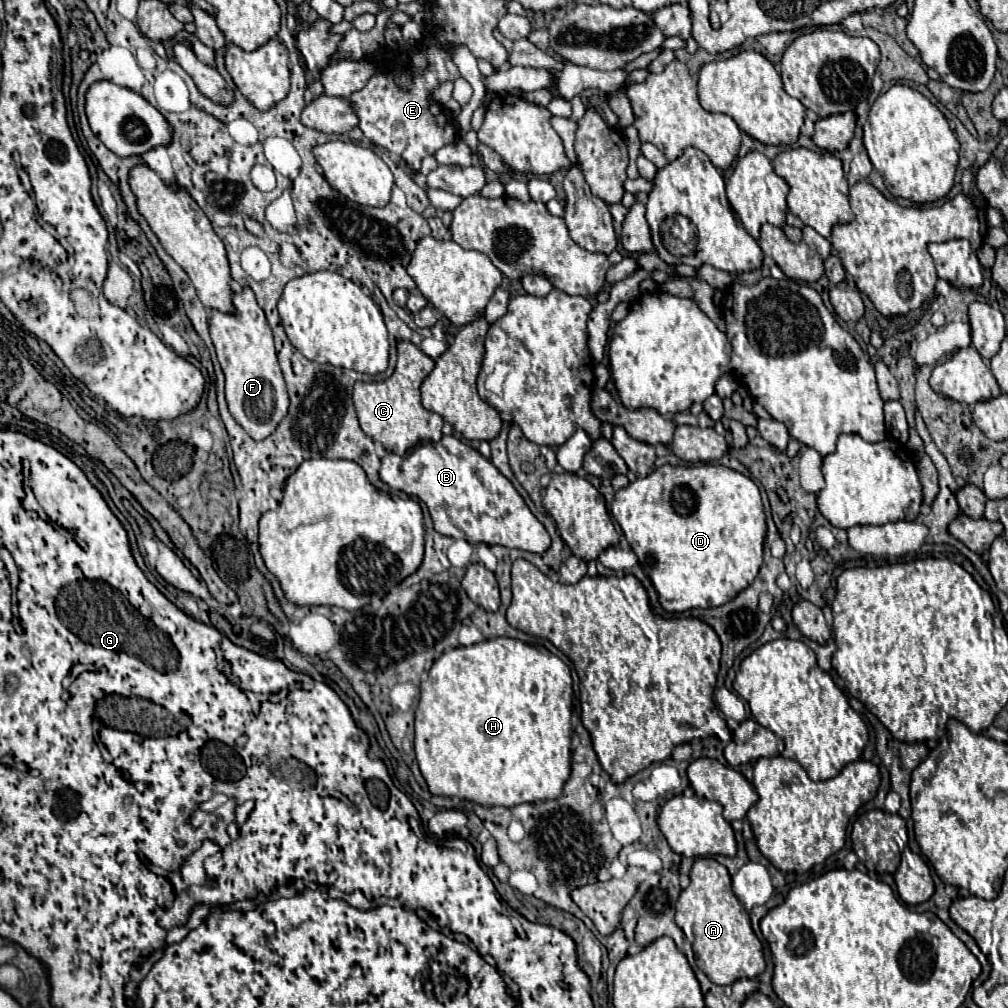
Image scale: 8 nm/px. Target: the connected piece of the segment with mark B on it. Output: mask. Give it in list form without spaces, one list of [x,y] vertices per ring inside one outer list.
[[[443,436],[433,444],[421,444],[407,456],[389,452],[381,458],[379,480],[425,502],[433,526],[443,536],[465,538],[469,542],[483,542],[489,546],[499,544],[539,554],[551,544],[545,526],[531,514],[513,484],[487,458],[455,436]]]

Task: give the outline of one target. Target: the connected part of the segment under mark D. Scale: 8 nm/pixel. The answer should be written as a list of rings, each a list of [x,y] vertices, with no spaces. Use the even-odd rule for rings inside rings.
[[[665,464],[641,480],[631,482],[615,494],[611,512],[619,522],[639,564],[651,578],[665,612],[685,612],[691,608],[715,608],[733,600],[757,576],[763,562],[765,512],[757,484],[721,464],[671,466]],[[687,492],[687,504],[675,502],[677,494]]]

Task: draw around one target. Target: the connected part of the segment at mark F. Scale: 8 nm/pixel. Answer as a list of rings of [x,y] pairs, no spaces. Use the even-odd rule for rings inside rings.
[[[243,288],[233,294],[233,308],[237,314],[213,310],[209,316],[209,332],[225,374],[225,398],[229,412],[253,440],[263,440],[287,414],[289,396],[273,346],[273,332],[267,326],[265,312],[259,308],[253,290]]]

